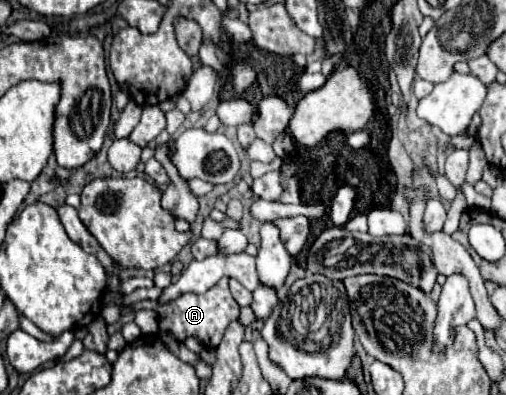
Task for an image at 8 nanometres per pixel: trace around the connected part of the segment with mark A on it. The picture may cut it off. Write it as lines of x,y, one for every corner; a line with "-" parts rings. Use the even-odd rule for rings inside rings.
223,277
207,293
203,293
203,295
185,293
185,295
177,297
171,303
159,305
157,313
159,313
159,329
167,331
167,333
173,333
177,341
183,341
185,337
197,337
207,349
215,349
223,339
227,323
231,323
239,317
239,305
231,297
229,279

